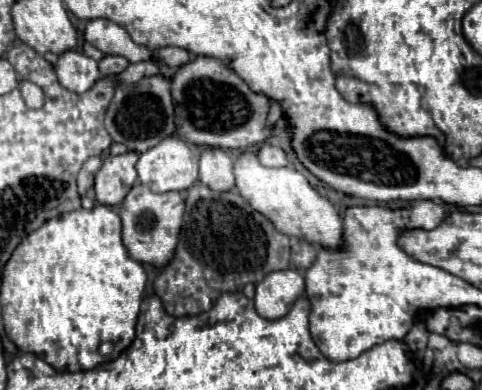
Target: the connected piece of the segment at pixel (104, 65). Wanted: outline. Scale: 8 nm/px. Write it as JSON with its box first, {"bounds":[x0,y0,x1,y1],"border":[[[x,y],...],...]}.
{"bounds":[100,55,130,75],"border":[[[110,55],[110,57],[102,57],[102,59],[100,59],[100,71],[102,71],[102,75],[118,75],[118,73],[122,73],[128,65],[130,65],[130,61],[128,61],[126,57]]]}

